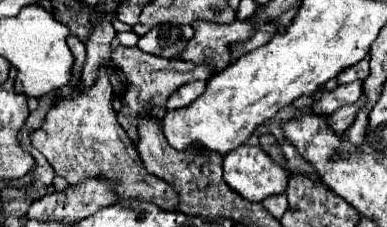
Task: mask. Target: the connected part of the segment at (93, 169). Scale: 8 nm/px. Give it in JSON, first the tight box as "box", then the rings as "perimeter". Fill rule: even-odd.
{"box":[30,67,178,211],"perimeter":[[[104,67],[96,85],[86,93],[72,91],[70,97],[58,99],[42,127],[30,135],[32,145],[48,159],[54,173],[70,183],[70,187],[78,187],[88,177],[102,177],[116,185],[114,193],[118,201],[142,199],[152,201],[164,211],[178,211],[178,193],[166,181],[144,169],[134,143],[116,121],[112,109],[112,87],[108,81],[110,71],[110,67]]]}

